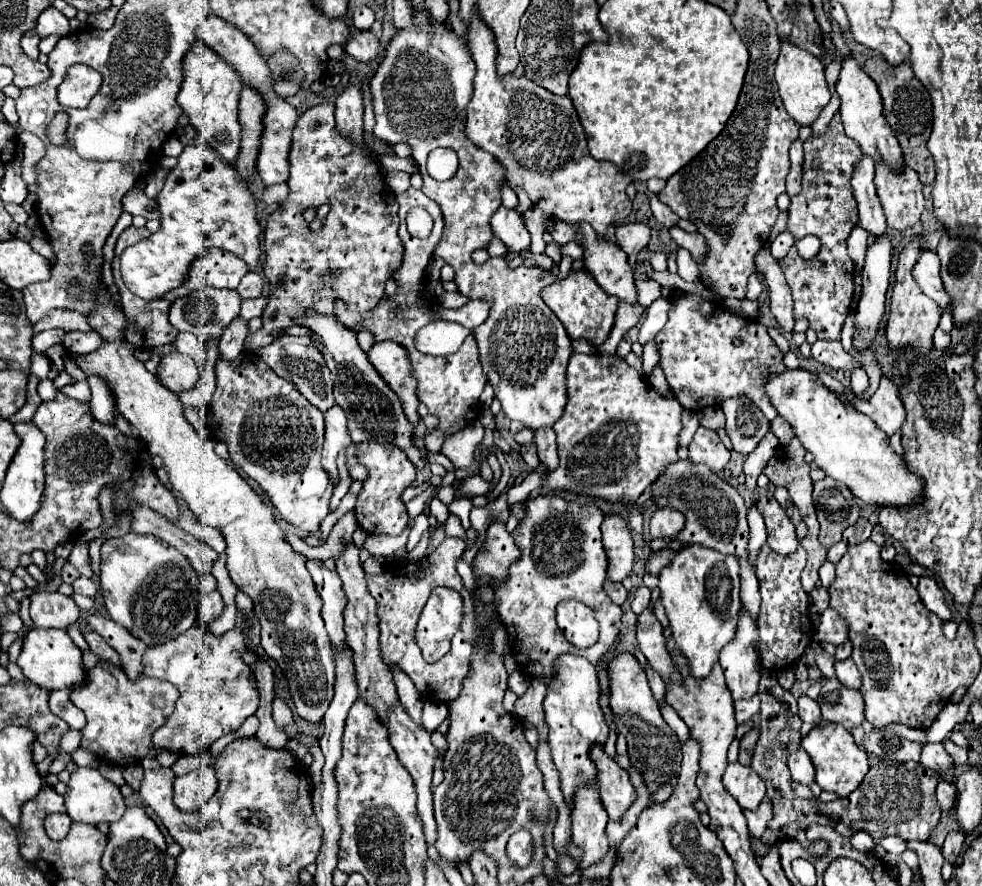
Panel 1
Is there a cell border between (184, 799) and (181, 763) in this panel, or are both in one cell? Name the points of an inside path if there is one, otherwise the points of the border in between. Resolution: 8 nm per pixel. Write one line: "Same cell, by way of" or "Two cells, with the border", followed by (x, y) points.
Two cells, with the border (176, 777), (186, 775), (187, 773), (190, 773), (192, 770), (200, 769), (202, 766), (206, 764)

